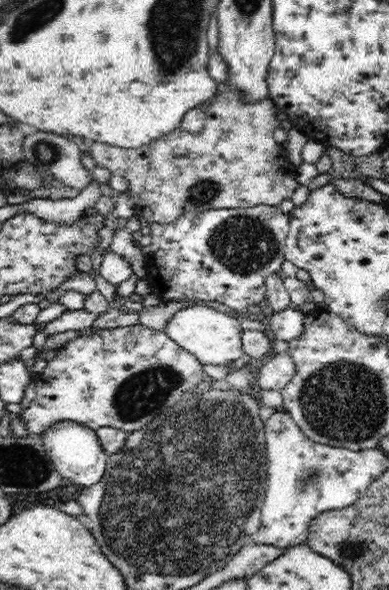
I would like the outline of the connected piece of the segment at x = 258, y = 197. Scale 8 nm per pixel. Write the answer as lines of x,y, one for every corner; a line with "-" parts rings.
226,90
219,96
214,96
212,100
204,106
205,122
204,128
200,132
192,133
186,132
182,128
172,129
168,133
162,133
160,137
156,137
148,144
140,146
138,148
120,148
118,146
112,146
111,144
104,144
103,141
94,141
89,147
89,153
97,162
98,167
106,168
110,171
111,175
120,175
126,178
129,183
128,194
135,201
134,214
143,216
148,223
157,224
169,224
170,222
177,220
178,216
186,211
204,212
208,209
218,208
254,208
254,207
279,207
283,200
290,200
298,188
297,182
297,168
293,167
288,161
288,156
284,146
278,144
278,141
274,139
274,130
279,126
279,120
276,120
278,113
277,106
270,98
259,100
259,102
241,102
241,96
236,90

